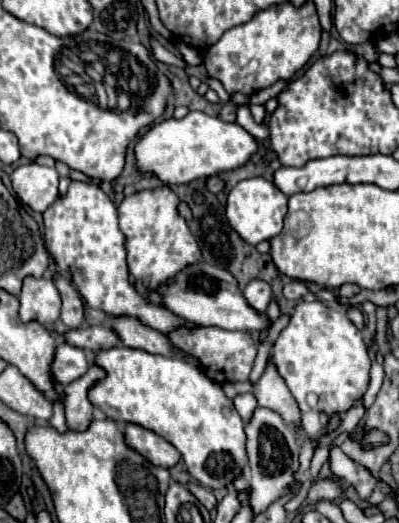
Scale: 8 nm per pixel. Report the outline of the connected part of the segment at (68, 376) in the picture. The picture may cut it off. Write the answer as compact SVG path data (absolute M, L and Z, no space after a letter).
M61 342L55 348L51 376L53 376L53 382L57 388L63 388L63 386L71 384L73 380L81 378L87 372L87 368L89 368L89 360L81 348L71 346L67 342Z

